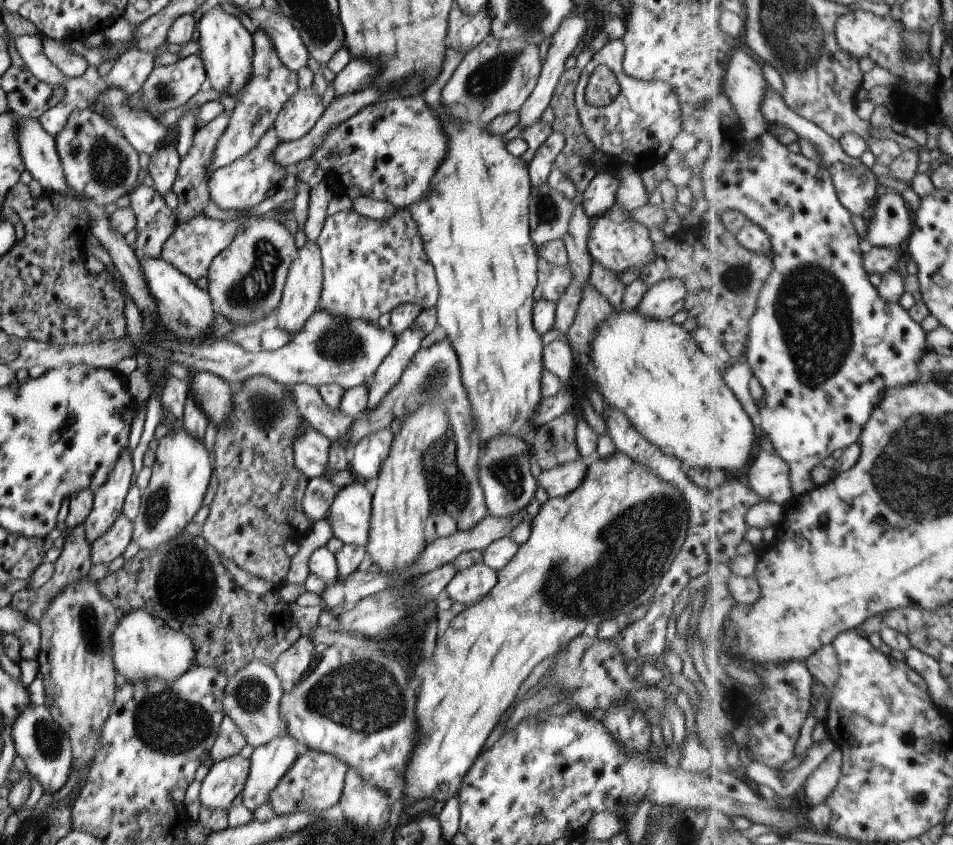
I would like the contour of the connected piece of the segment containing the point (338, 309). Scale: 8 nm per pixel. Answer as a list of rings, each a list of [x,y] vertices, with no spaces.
[[[409,208],[398,210],[388,221],[364,217],[353,209],[338,212],[327,218],[316,242],[323,261],[321,301],[323,309],[329,314],[376,323],[380,316],[394,311],[399,305],[411,303],[420,309],[436,307],[439,287],[435,271],[426,257]]]

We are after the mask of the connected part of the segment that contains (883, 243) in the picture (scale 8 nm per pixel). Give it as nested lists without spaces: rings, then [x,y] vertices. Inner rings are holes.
[[[896,190],[885,191],[875,209],[866,240],[873,247],[900,249],[914,234],[915,217],[908,202]]]

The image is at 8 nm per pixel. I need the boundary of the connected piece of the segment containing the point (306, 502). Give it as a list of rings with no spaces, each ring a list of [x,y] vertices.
[[[317,476],[310,479],[302,504],[305,516],[312,523],[326,518],[337,494],[338,492],[326,477]]]

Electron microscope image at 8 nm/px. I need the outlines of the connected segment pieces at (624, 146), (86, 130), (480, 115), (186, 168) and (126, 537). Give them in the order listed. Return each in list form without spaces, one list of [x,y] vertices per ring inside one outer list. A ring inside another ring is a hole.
[[[610,39],[596,52],[594,59],[583,69],[575,89],[575,108],[583,130],[594,147],[610,157],[617,164],[631,165],[636,172],[663,162],[667,152],[673,148],[673,140],[684,128],[681,115],[684,109],[678,102],[672,86],[666,82],[646,82],[633,78],[623,70],[626,46],[621,39]],[[598,65],[613,70],[619,83],[619,94],[606,107],[594,107],[585,100],[585,89],[591,74]]]
[[[90,109],[74,112],[67,120],[55,144],[69,188],[100,207],[132,192],[137,186],[140,158],[113,123]]]
[[[490,34],[465,54],[442,90],[441,102],[462,120],[488,125],[499,115],[518,111],[538,83],[542,60],[539,46],[524,38],[498,39]]]
[[[224,110],[220,116],[214,118],[214,120],[210,120],[206,126],[202,126],[200,129],[198,128],[193,135],[193,142],[187,151],[187,156],[184,156],[180,162],[176,181],[171,189],[178,197],[179,206],[178,216],[176,218],[178,223],[183,223],[199,213],[204,213],[204,207],[210,198],[209,191],[207,190],[207,183],[210,177],[205,174],[206,165],[212,161],[213,150],[218,140],[222,137],[222,134],[226,131],[229,118],[229,114]]]
[[[121,513],[112,527],[91,544],[91,562],[111,564],[112,561],[126,551],[133,538],[134,524]]]

